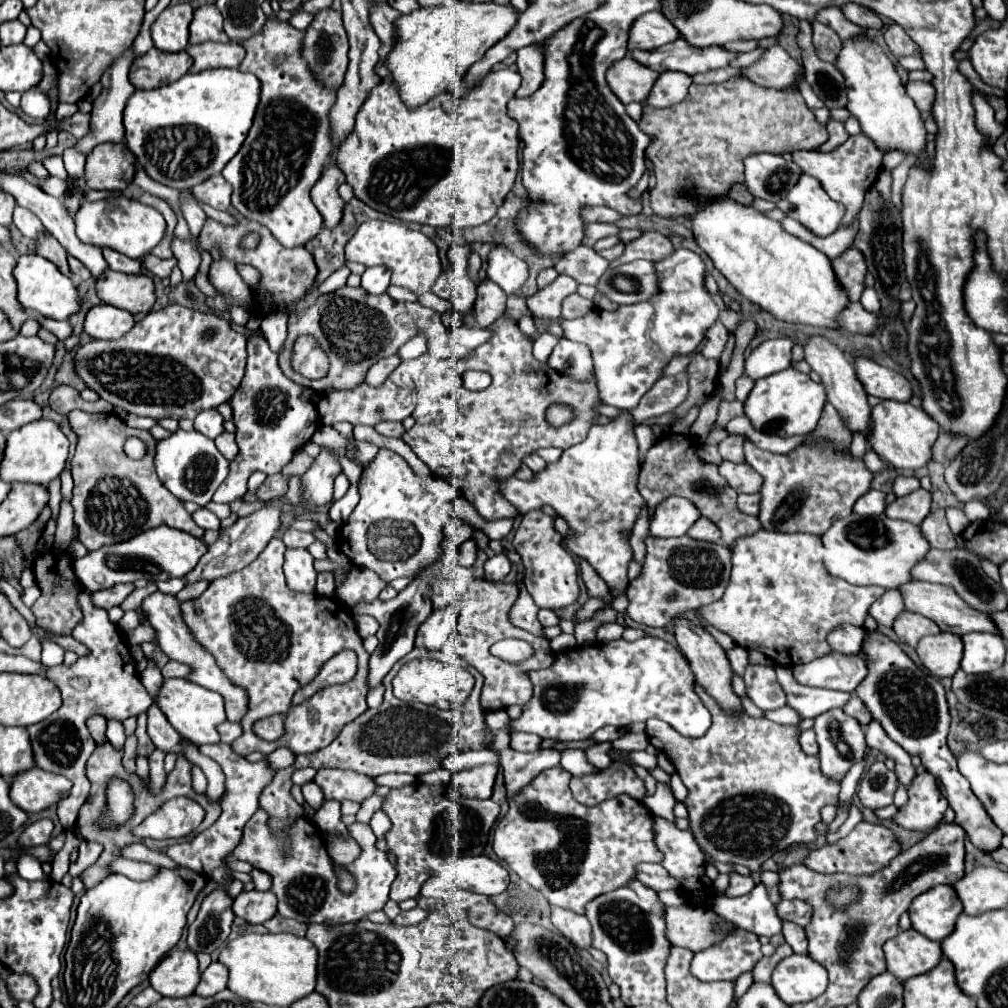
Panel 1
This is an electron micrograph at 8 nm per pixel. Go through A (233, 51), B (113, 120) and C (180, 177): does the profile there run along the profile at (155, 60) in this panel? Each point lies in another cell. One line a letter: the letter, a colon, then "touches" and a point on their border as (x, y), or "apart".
A: touches (192, 60)
B: touches (128, 75)
C: touches (162, 85)

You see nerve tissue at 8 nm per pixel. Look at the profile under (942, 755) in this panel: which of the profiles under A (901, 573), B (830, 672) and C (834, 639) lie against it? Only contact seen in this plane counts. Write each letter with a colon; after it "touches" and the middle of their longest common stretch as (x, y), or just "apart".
A: apart
B: touches (865, 676)
C: touches (863, 641)

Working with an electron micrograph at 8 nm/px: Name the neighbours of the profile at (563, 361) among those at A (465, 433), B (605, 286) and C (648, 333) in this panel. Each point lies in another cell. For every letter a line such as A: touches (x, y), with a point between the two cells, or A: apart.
A: touches (567, 374)
B: apart
C: touches (589, 351)

